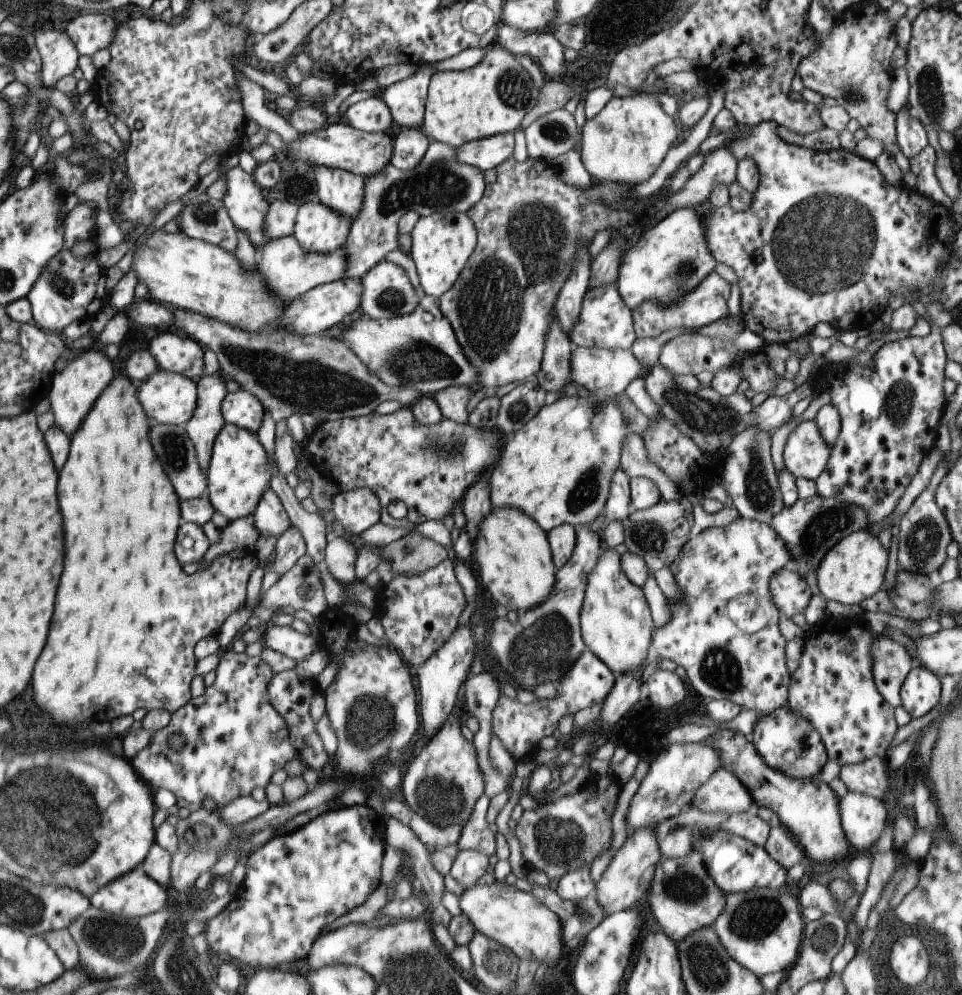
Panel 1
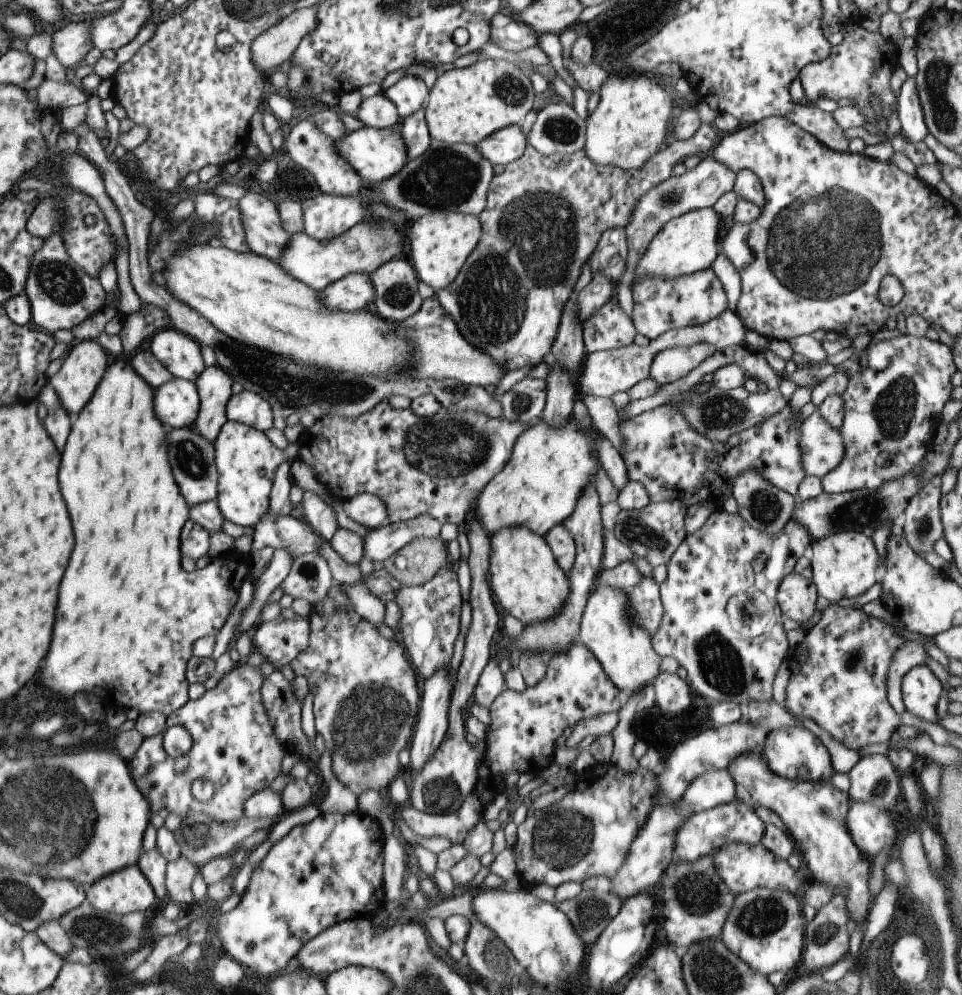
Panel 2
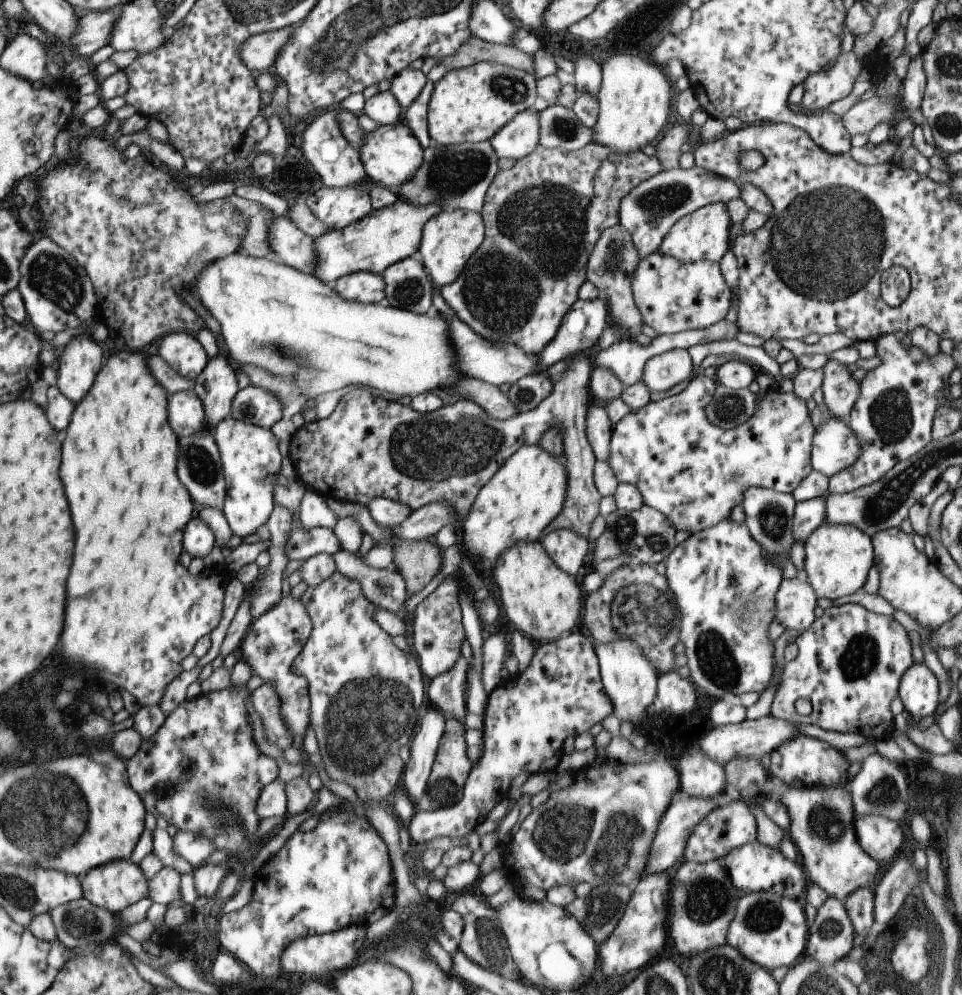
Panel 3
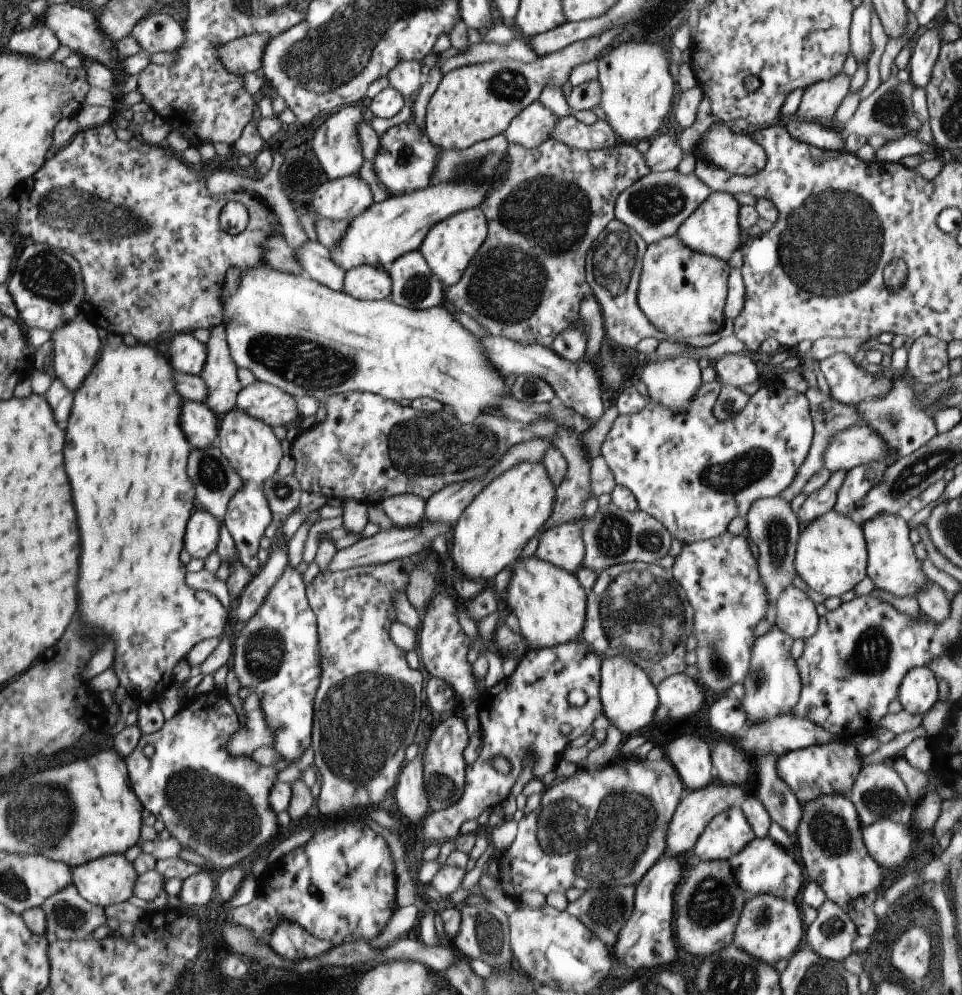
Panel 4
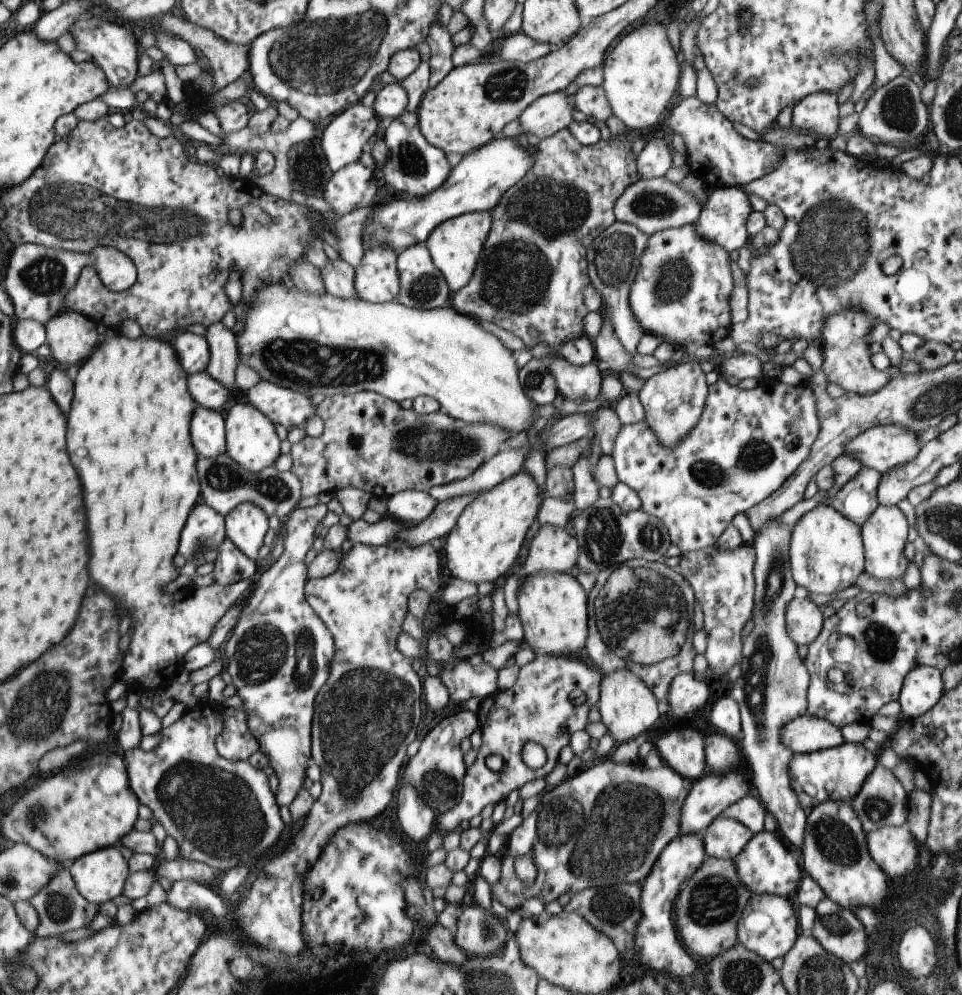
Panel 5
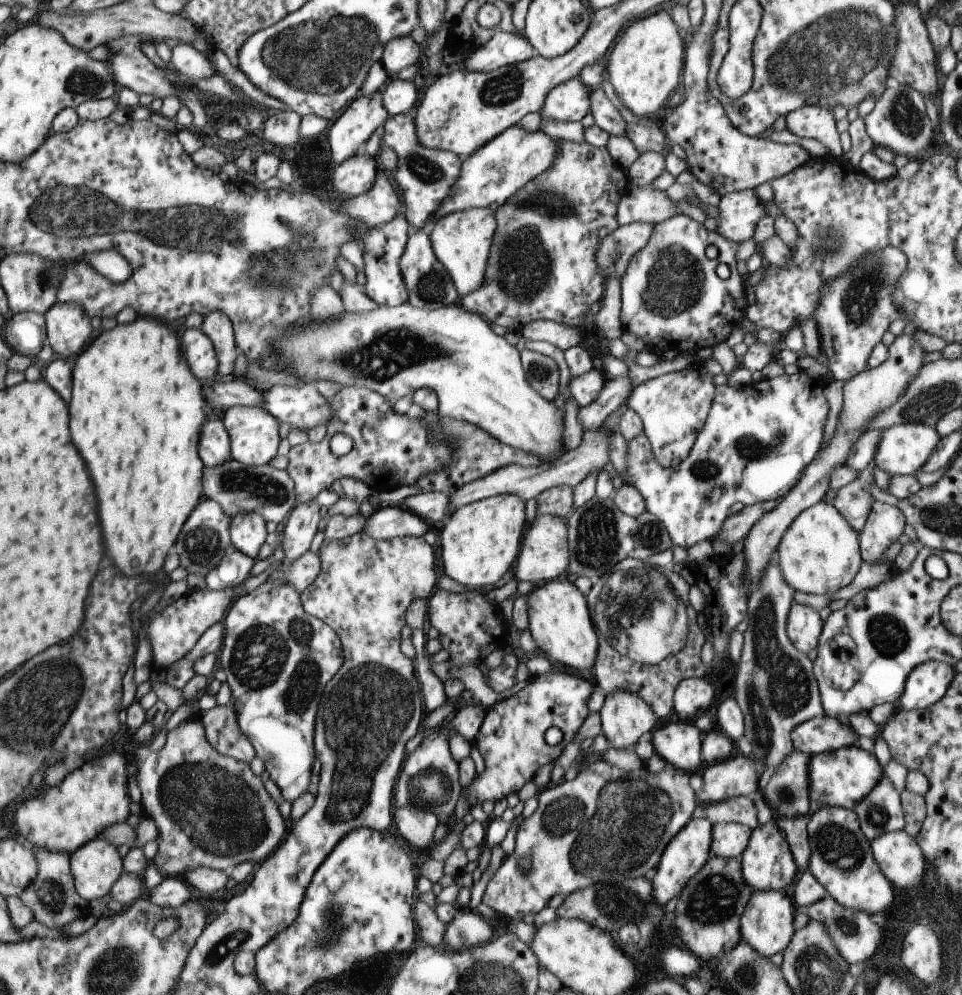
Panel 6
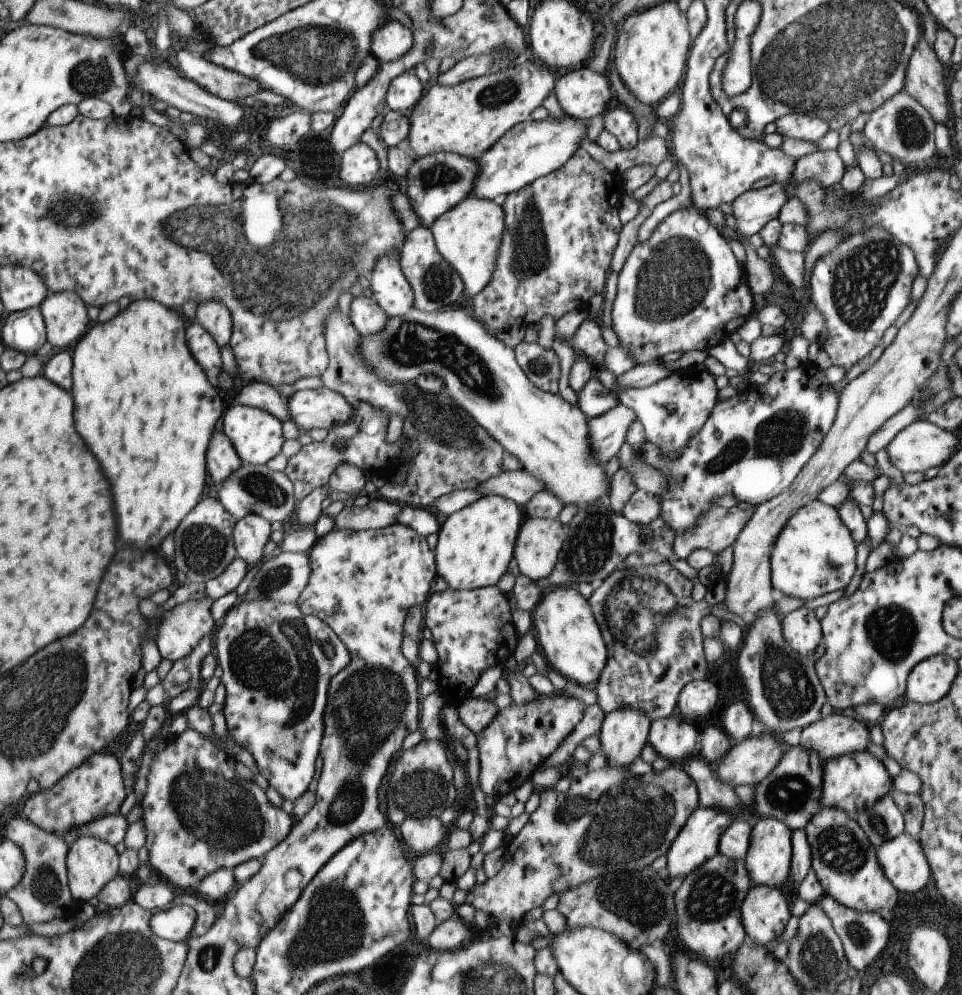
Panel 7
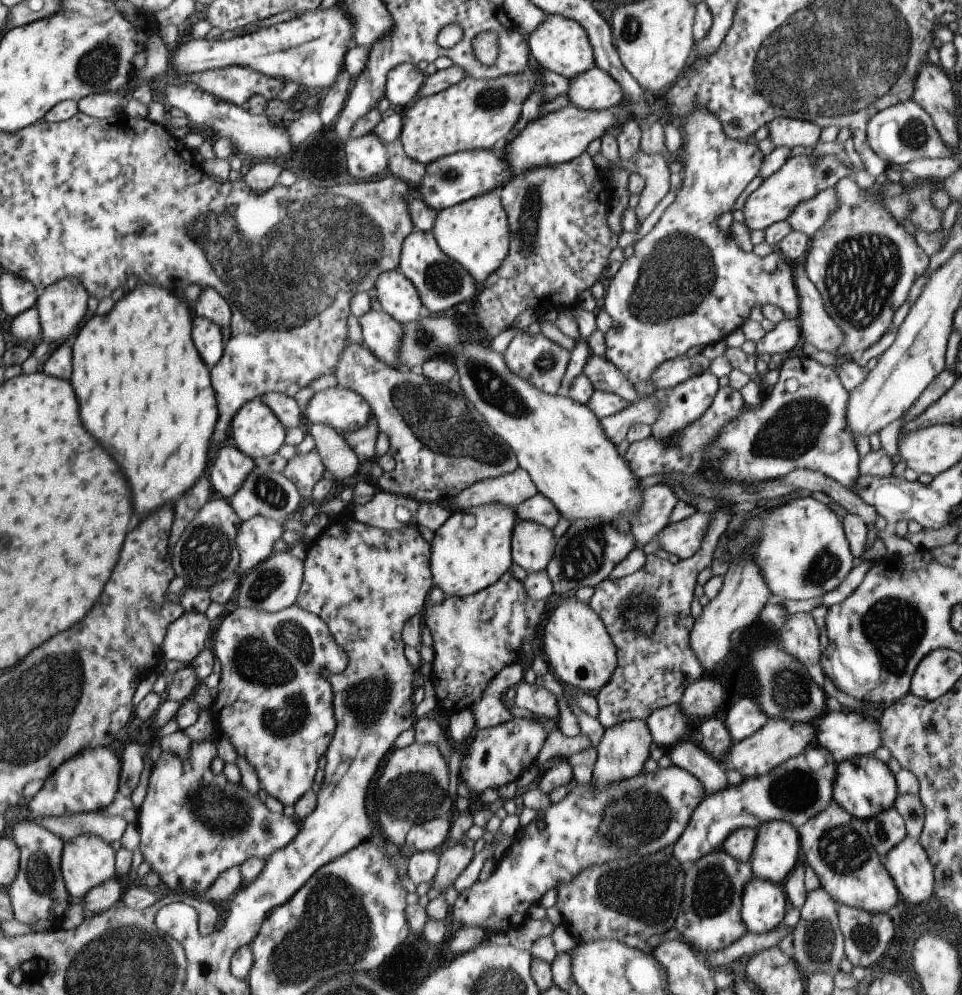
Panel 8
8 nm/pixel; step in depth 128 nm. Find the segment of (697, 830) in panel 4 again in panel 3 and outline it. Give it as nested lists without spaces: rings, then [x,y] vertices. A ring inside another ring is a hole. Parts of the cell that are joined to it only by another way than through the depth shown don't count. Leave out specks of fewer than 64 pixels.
[[[678,790],[674,794],[668,810],[661,816],[660,824],[654,835],[650,856],[645,866],[645,875],[673,871],[684,860],[686,843],[694,827],[716,808],[718,807],[714,797],[696,798],[692,795],[687,795],[682,790]]]

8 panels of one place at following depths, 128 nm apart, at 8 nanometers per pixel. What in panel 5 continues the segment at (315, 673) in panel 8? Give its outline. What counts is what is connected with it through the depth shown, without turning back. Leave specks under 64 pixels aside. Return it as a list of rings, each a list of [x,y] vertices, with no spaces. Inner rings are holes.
[[[317,504],[313,507],[297,507],[294,509],[284,520],[282,524],[285,524],[286,533],[284,536],[284,551],[282,555],[276,560],[276,562],[266,570],[255,586],[255,590],[247,595],[247,599],[243,602],[241,606],[241,613],[239,614],[237,623],[234,625],[233,631],[229,635],[229,638],[226,640],[226,647],[224,650],[226,663],[226,670],[228,674],[232,677],[232,683],[236,686],[237,695],[242,699],[244,703],[244,708],[247,714],[247,725],[251,730],[253,737],[259,744],[259,750],[261,750],[269,760],[269,765],[272,766],[276,776],[279,780],[279,785],[277,791],[275,792],[275,797],[277,803],[280,807],[288,807],[289,804],[296,798],[296,795],[300,792],[302,787],[305,787],[307,784],[304,780],[307,778],[306,769],[310,763],[311,758],[311,728],[313,725],[313,712],[314,705],[316,700],[316,695],[318,691],[325,685],[325,682],[328,680],[330,665],[335,657],[335,642],[330,630],[328,627],[320,620],[320,617],[313,611],[313,608],[308,604],[306,600],[306,595],[304,594],[304,587],[307,581],[307,565],[304,563],[304,558],[308,554],[308,550],[312,548],[312,543],[320,523],[327,513],[327,508],[325,504]]]

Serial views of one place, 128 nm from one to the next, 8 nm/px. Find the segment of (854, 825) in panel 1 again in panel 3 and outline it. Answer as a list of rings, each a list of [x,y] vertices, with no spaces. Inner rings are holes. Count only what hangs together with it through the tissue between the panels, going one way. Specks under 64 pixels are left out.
[[[866,815],[855,820],[855,831],[861,847],[882,867],[900,854],[904,832],[895,820]]]

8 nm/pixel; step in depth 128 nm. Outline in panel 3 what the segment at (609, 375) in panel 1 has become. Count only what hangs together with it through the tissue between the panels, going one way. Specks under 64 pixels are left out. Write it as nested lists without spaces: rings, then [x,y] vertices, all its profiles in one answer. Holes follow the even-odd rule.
[[[724,319],[705,329],[687,330],[669,335],[660,335],[648,346],[641,345],[636,340],[630,340],[624,337],[620,341],[616,341],[614,344],[611,344],[608,348],[596,349],[592,358],[592,365],[593,367],[605,366],[608,370],[612,370],[626,388],[636,384],[638,381],[642,381],[645,364],[654,355],[659,355],[672,349],[687,350],[690,346],[694,346],[695,344],[736,338],[736,334],[738,334],[739,331],[740,330],[736,326],[736,323],[730,323]]]

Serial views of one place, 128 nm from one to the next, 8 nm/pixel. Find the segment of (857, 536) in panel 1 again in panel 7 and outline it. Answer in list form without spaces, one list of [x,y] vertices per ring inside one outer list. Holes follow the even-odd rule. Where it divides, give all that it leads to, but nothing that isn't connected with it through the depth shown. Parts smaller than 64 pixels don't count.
[[[818,499],[802,506],[782,527],[771,548],[773,588],[803,601],[844,592],[856,572],[857,544],[852,535],[833,506]]]

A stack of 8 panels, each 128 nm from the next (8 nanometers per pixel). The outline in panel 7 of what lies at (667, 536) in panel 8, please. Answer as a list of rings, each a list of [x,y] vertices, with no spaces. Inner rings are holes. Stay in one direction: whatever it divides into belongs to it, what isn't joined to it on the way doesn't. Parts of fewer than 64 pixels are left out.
[[[710,507],[698,520],[697,525],[687,531],[676,531],[673,542],[673,552],[678,558],[688,558],[697,548],[706,548],[714,554],[722,552],[728,546],[736,542],[737,536],[743,530],[749,518],[753,515],[756,507],[752,510],[743,511],[739,507]]]

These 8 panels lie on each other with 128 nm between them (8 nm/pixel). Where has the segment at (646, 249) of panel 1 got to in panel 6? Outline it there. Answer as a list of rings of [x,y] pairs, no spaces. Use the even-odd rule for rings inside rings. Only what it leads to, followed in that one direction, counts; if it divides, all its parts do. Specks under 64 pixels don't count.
[[[755,189],[734,191],[721,197],[718,233],[738,244],[753,238],[758,221],[767,214]]]

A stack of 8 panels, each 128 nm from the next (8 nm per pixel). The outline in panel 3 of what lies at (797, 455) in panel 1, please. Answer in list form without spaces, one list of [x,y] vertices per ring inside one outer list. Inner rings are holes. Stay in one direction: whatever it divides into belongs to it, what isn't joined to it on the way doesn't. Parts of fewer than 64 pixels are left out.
[[[818,388],[813,399],[825,414],[825,421],[816,429],[811,450],[811,465],[828,478],[852,466],[862,454],[862,443],[846,420],[830,416]]]

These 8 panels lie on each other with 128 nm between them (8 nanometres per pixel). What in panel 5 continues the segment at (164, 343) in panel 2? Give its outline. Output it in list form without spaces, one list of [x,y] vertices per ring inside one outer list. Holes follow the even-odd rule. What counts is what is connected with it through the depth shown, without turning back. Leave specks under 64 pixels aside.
[[[182,331],[174,342],[174,348],[176,348],[176,354],[188,374],[206,371],[211,356],[205,335],[200,336],[195,332]]]

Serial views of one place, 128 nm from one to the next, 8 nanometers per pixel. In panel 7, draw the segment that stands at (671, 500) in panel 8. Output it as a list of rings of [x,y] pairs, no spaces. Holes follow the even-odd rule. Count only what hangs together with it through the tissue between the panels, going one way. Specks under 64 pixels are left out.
[[[638,489],[626,502],[622,515],[634,524],[650,524],[661,517],[661,498],[651,492]]]

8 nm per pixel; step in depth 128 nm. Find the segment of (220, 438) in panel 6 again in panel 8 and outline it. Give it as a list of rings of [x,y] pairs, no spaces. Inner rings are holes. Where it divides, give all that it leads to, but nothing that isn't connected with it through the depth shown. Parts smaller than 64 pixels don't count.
[[[228,442],[228,444],[222,448],[216,448],[216,452],[212,454],[212,458],[210,459],[208,478],[211,482],[211,486],[214,487],[216,492],[220,492],[222,496],[229,500],[242,486],[242,483],[252,472],[252,469],[256,466],[256,464],[257,462],[255,460],[246,456],[246,454],[244,454],[240,449]]]

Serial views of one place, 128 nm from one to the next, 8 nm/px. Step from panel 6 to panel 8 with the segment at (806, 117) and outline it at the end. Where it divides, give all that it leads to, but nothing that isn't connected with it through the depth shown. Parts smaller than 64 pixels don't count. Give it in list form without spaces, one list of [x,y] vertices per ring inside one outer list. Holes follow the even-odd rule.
[[[775,118],[768,124],[769,139],[778,146],[815,146],[820,142],[821,127],[805,119]]]

